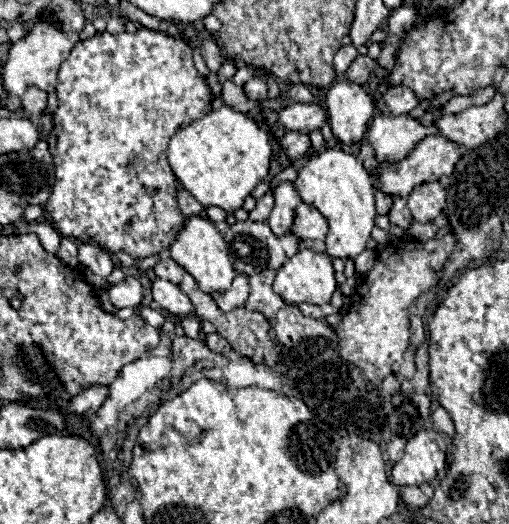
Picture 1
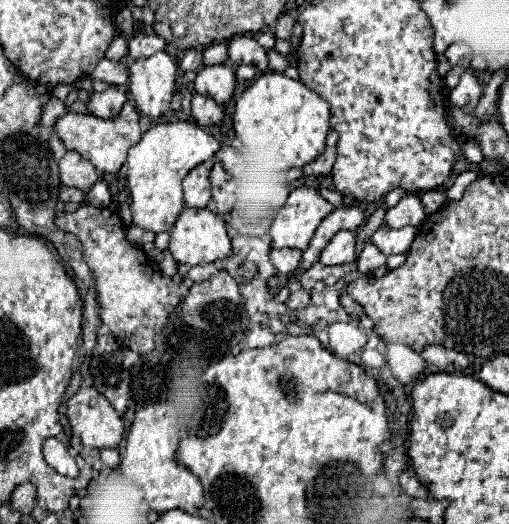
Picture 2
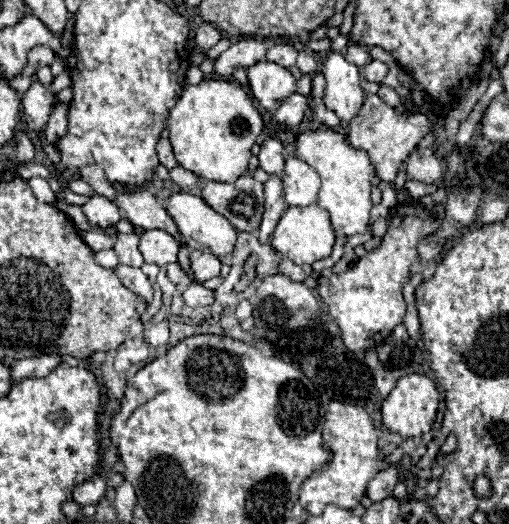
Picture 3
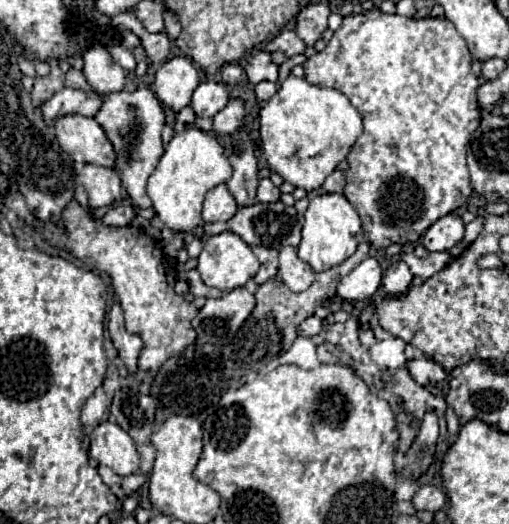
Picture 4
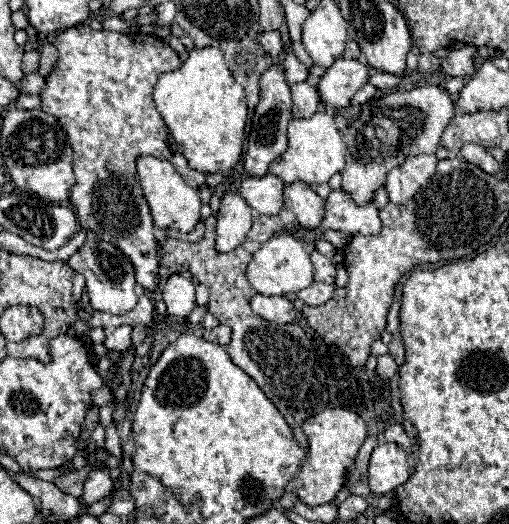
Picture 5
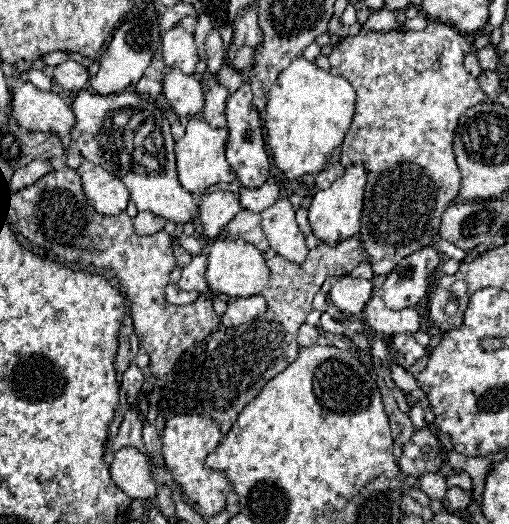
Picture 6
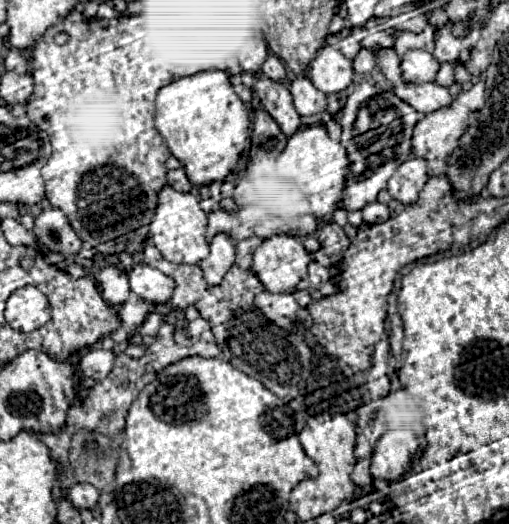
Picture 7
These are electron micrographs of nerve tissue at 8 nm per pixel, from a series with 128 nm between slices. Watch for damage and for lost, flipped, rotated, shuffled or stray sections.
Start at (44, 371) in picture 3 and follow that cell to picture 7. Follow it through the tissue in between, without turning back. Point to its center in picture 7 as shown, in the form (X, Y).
(97, 365)

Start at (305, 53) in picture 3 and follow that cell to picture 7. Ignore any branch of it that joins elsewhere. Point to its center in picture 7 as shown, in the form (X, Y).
(273, 69)

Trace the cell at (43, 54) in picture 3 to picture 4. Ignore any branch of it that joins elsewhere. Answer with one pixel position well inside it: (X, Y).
(493, 66)

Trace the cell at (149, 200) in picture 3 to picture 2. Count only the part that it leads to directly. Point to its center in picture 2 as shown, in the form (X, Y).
(346, 218)

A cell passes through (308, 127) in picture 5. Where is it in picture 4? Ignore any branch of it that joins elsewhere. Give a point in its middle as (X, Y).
(192, 163)

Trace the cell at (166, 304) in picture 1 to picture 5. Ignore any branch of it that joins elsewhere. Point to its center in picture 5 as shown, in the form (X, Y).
(179, 293)

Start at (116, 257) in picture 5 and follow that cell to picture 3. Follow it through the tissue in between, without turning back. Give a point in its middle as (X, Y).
(98, 241)

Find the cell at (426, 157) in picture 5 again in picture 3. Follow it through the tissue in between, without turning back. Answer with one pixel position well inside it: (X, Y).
(423, 165)

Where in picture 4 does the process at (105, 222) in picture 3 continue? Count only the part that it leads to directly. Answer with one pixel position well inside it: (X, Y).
(448, 229)

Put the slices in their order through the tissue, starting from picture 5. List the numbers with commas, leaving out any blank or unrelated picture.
5, 6, 7, 4, 1, 2, 3

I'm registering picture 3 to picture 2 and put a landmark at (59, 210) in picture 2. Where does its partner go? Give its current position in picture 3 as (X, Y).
(439, 203)

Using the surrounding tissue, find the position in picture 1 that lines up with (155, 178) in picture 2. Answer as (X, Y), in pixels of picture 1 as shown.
(348, 214)

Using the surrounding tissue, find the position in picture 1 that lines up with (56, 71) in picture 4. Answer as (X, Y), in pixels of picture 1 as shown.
(469, 83)

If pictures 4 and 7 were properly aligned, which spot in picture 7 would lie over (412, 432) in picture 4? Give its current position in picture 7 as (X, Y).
(96, 432)

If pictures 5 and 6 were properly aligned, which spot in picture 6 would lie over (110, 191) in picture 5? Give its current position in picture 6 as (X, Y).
(405, 189)

